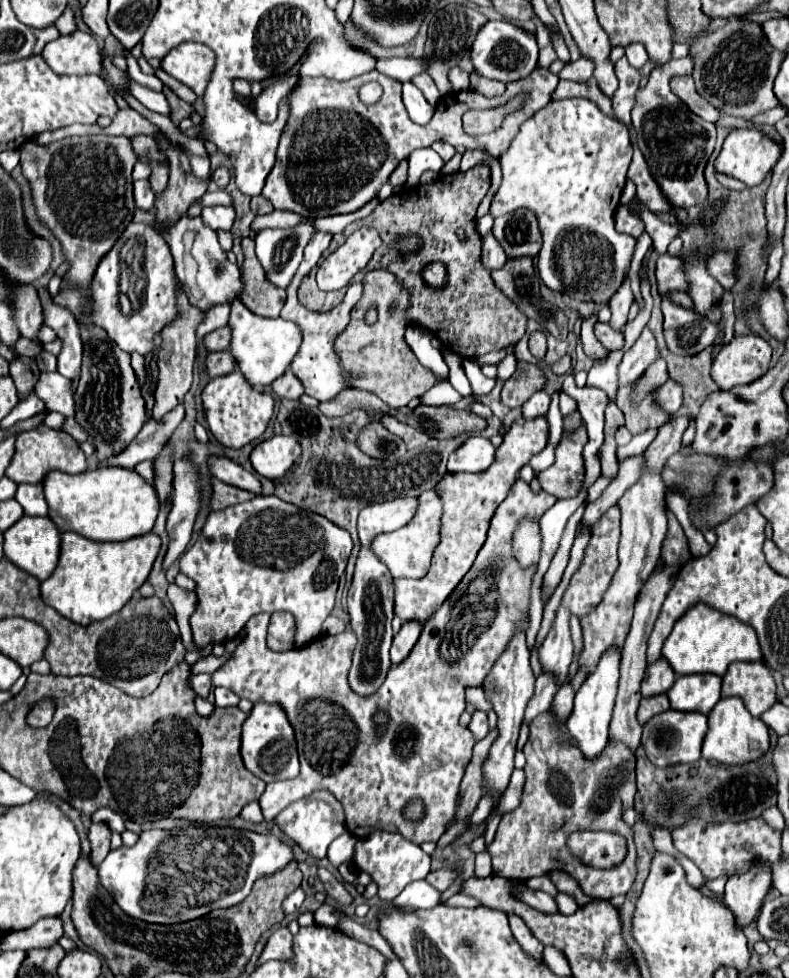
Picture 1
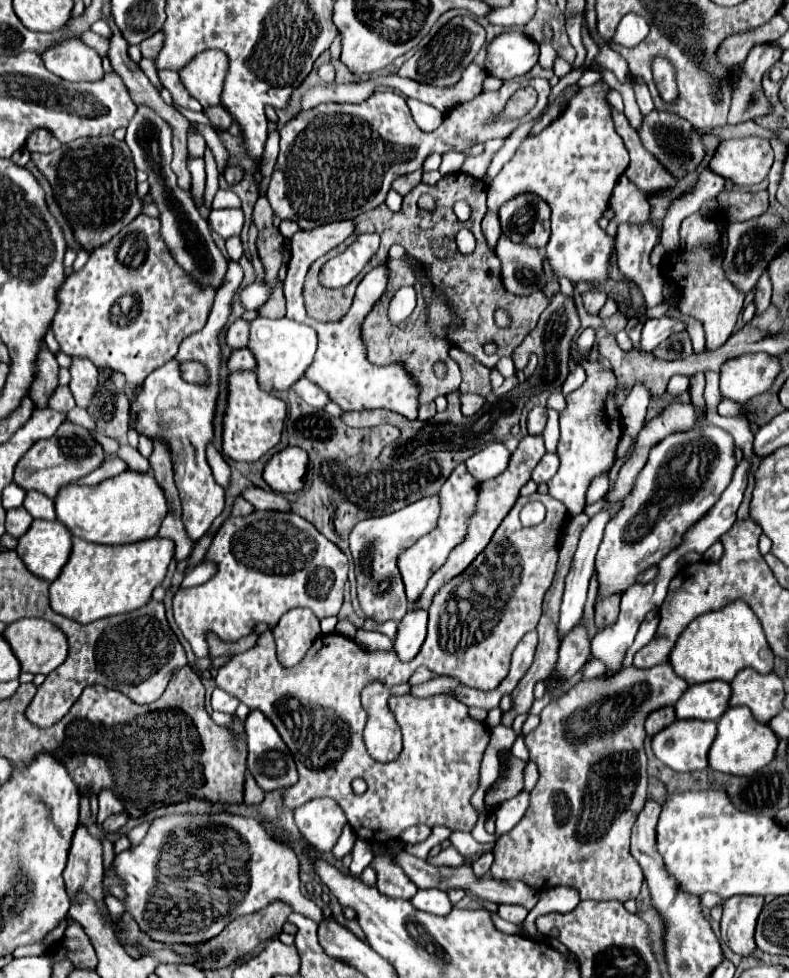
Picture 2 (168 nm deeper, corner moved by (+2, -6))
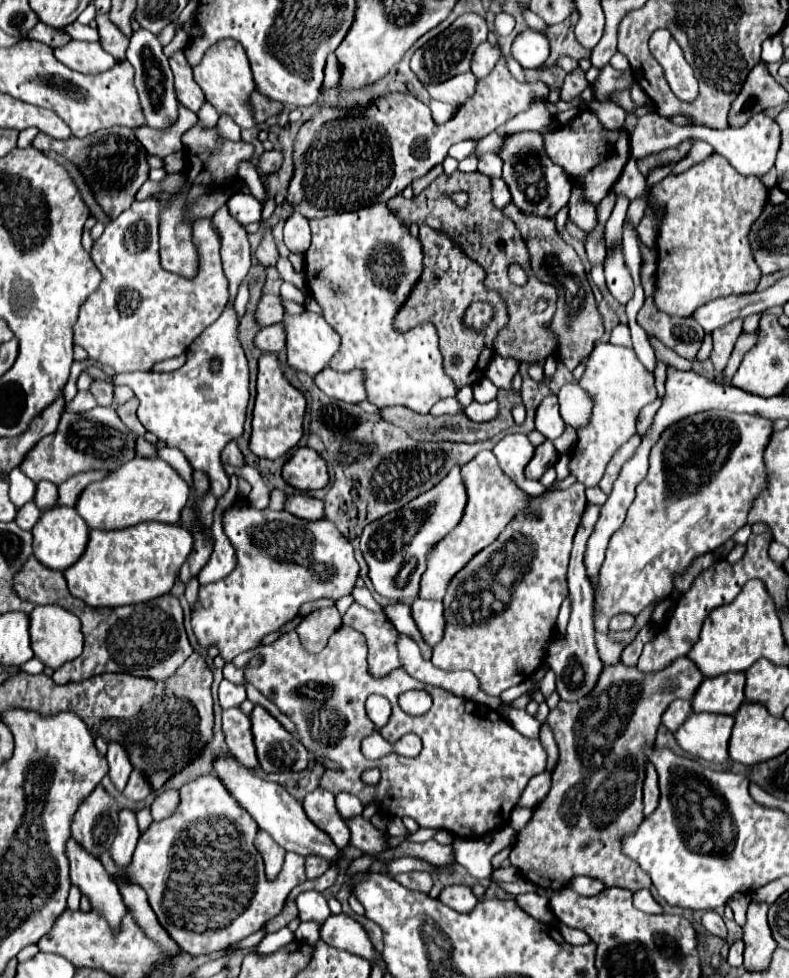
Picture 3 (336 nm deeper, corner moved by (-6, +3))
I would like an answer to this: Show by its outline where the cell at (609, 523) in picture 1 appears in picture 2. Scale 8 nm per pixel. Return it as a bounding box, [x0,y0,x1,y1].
[595,597,619,629]

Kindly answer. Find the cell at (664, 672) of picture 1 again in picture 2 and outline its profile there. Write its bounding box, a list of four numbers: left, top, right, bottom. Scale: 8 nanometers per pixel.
[491,663,689,903]

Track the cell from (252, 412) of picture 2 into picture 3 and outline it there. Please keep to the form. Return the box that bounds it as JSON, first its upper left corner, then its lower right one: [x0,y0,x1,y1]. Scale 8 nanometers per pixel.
[249,354,305,460]

